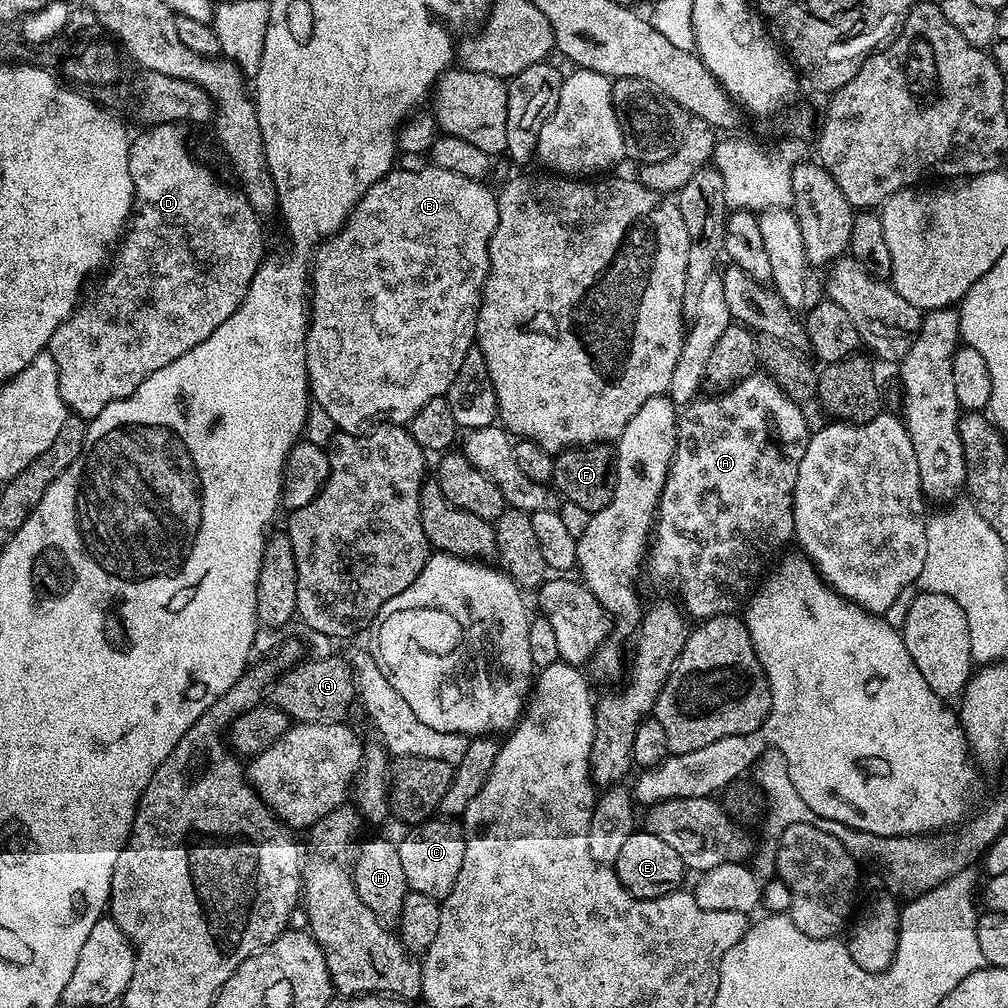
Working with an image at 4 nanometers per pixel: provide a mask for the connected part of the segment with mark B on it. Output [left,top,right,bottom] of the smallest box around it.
[306,166,498,434]

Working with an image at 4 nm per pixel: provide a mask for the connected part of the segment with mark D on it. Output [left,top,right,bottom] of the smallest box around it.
[47,124,266,422]

